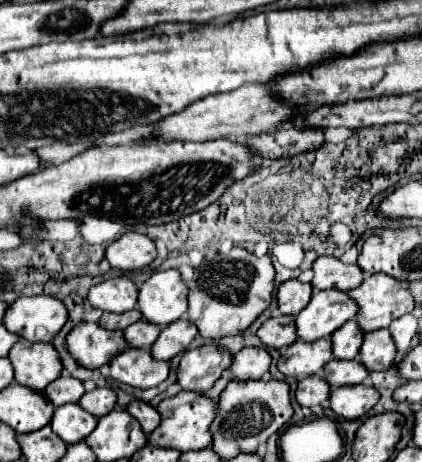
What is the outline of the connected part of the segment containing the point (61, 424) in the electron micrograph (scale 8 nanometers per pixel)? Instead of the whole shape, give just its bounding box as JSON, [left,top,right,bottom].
[51,403,97,445]

